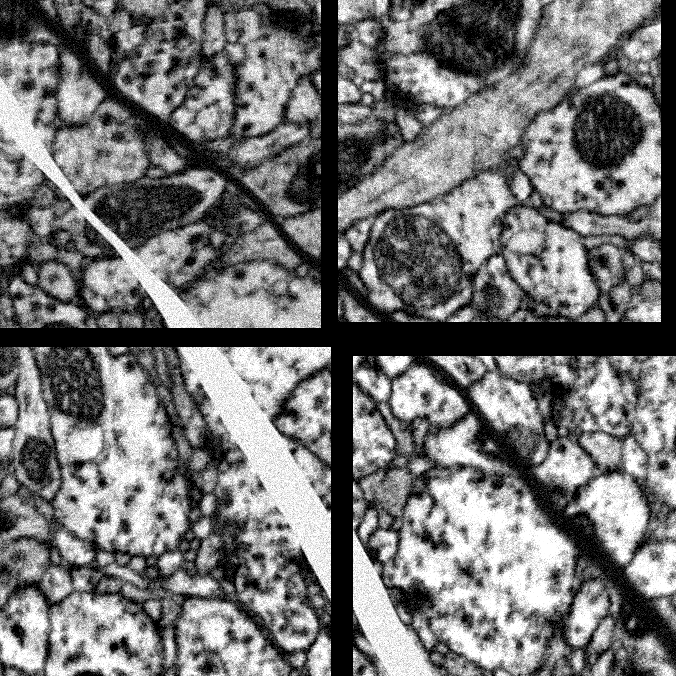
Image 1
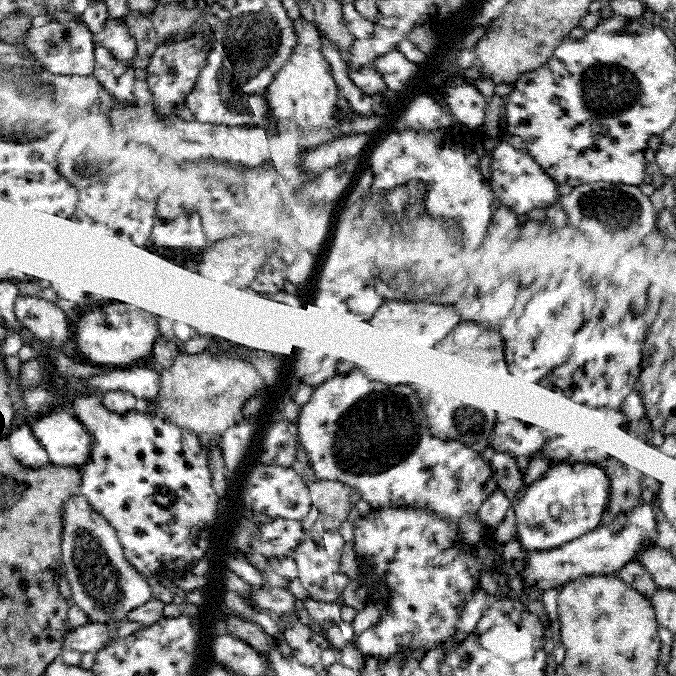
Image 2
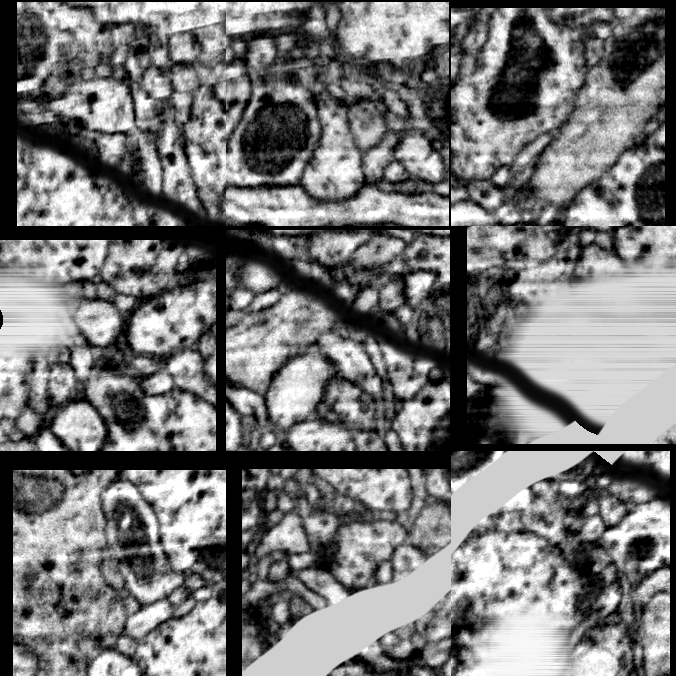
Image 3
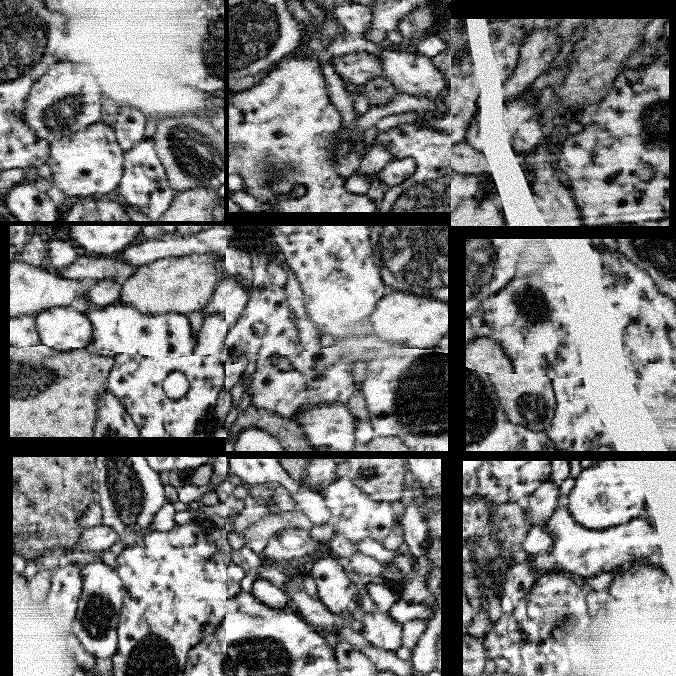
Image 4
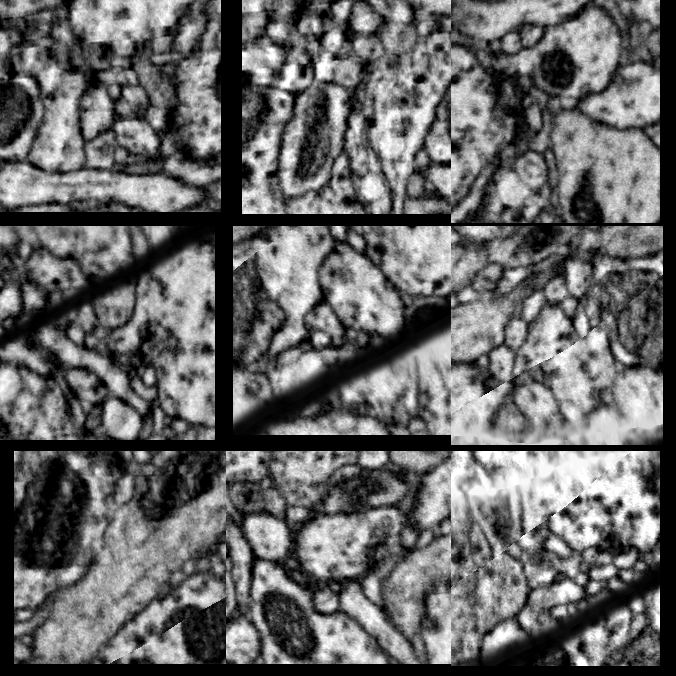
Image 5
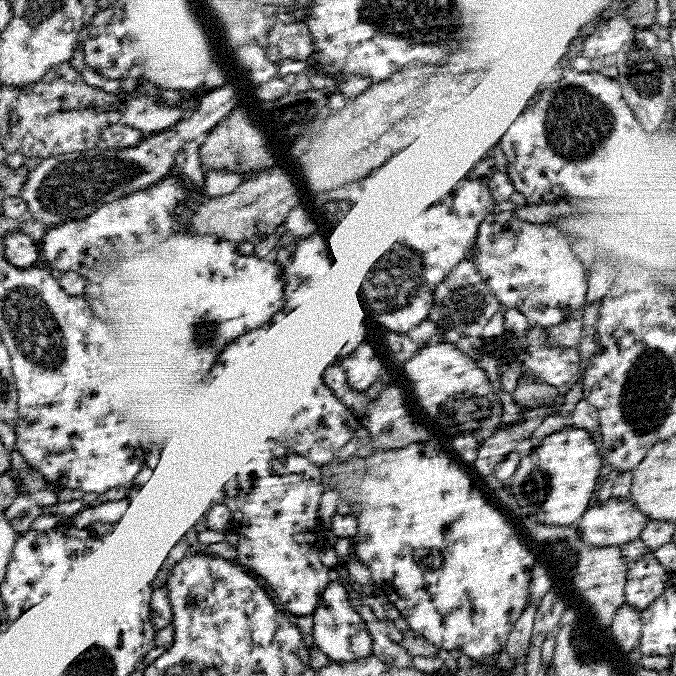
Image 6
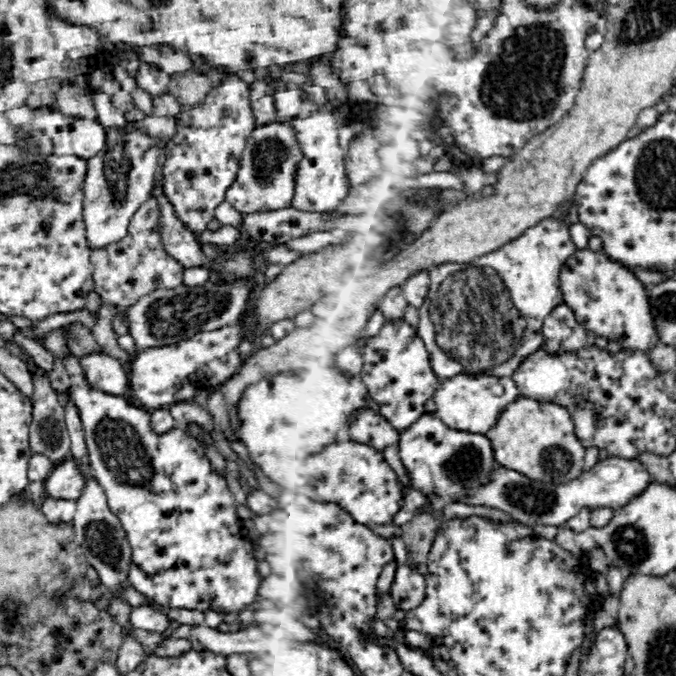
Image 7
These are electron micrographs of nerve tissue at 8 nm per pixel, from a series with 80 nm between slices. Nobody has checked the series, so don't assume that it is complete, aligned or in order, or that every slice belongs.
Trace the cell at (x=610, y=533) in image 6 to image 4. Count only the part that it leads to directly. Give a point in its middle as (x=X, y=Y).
(x=582, y=552)

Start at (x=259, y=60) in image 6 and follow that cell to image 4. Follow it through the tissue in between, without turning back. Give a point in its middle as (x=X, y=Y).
(x=412, y=74)

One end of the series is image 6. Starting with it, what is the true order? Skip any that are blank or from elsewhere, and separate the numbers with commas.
6, 1, 7, 5, 3, 2, 4

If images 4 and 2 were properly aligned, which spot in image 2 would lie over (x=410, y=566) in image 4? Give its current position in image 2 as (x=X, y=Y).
(x=367, y=597)

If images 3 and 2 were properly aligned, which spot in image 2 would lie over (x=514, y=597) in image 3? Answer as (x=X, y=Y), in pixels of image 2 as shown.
(x=420, y=563)

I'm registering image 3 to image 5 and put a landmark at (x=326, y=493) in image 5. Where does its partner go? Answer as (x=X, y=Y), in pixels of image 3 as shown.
(x=165, y=276)

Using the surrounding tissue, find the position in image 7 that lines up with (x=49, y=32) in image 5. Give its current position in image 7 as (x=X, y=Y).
(x=309, y=75)

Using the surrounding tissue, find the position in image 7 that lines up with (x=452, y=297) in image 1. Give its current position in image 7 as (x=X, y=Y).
(x=515, y=352)

